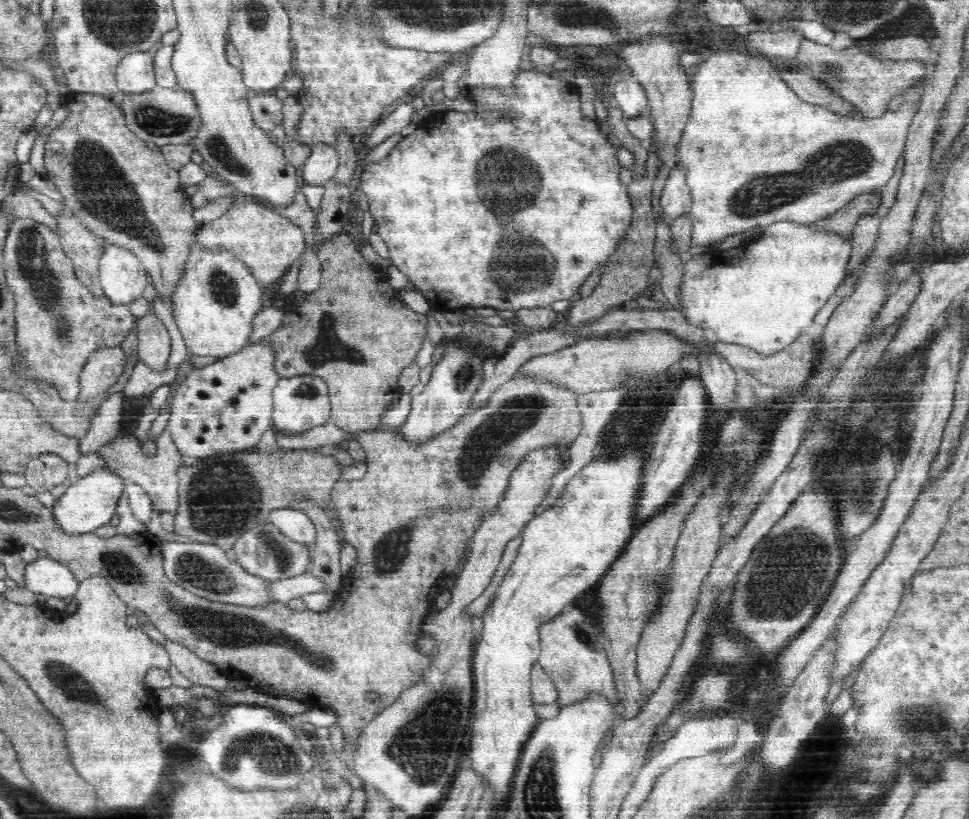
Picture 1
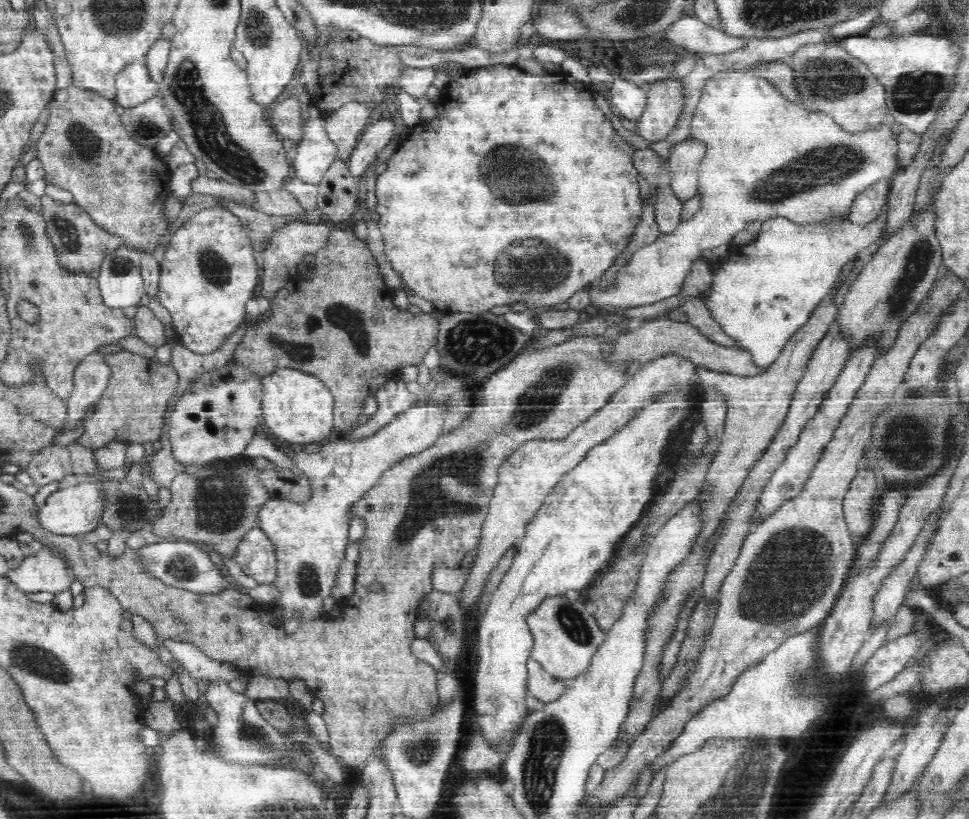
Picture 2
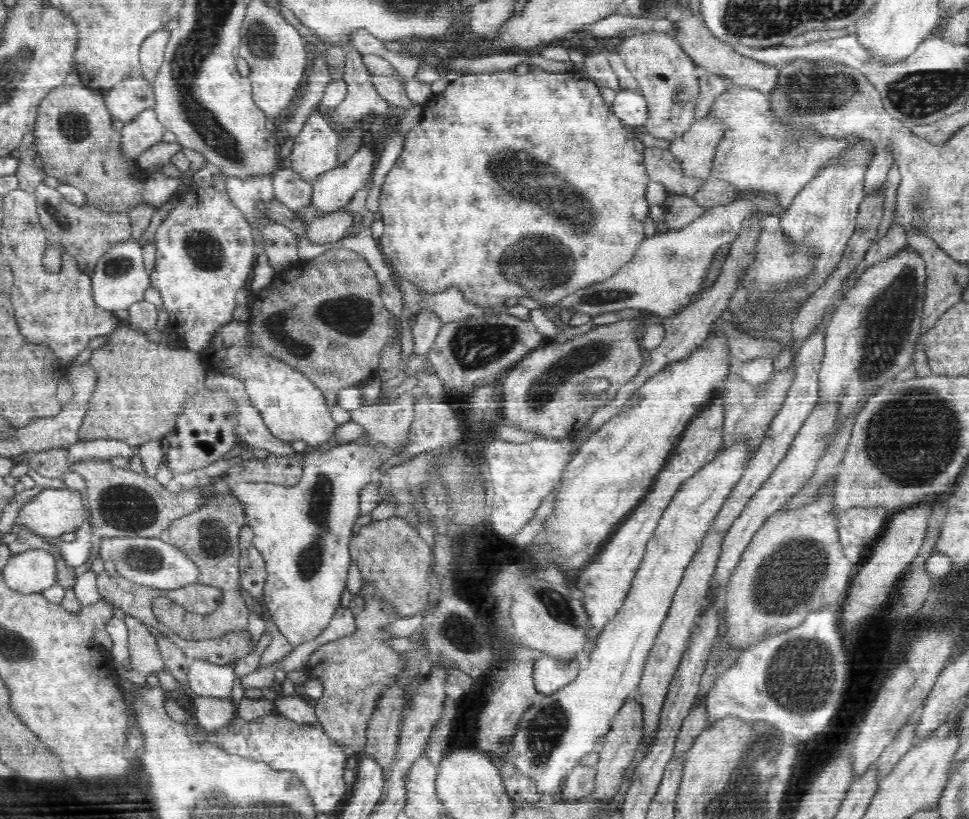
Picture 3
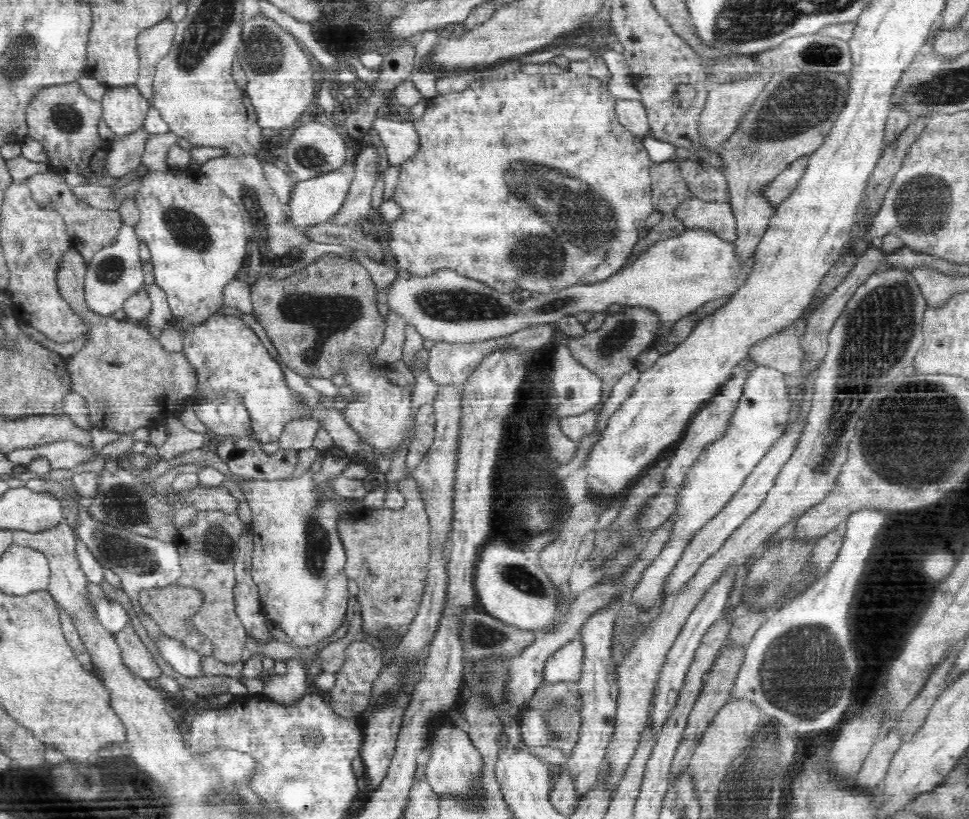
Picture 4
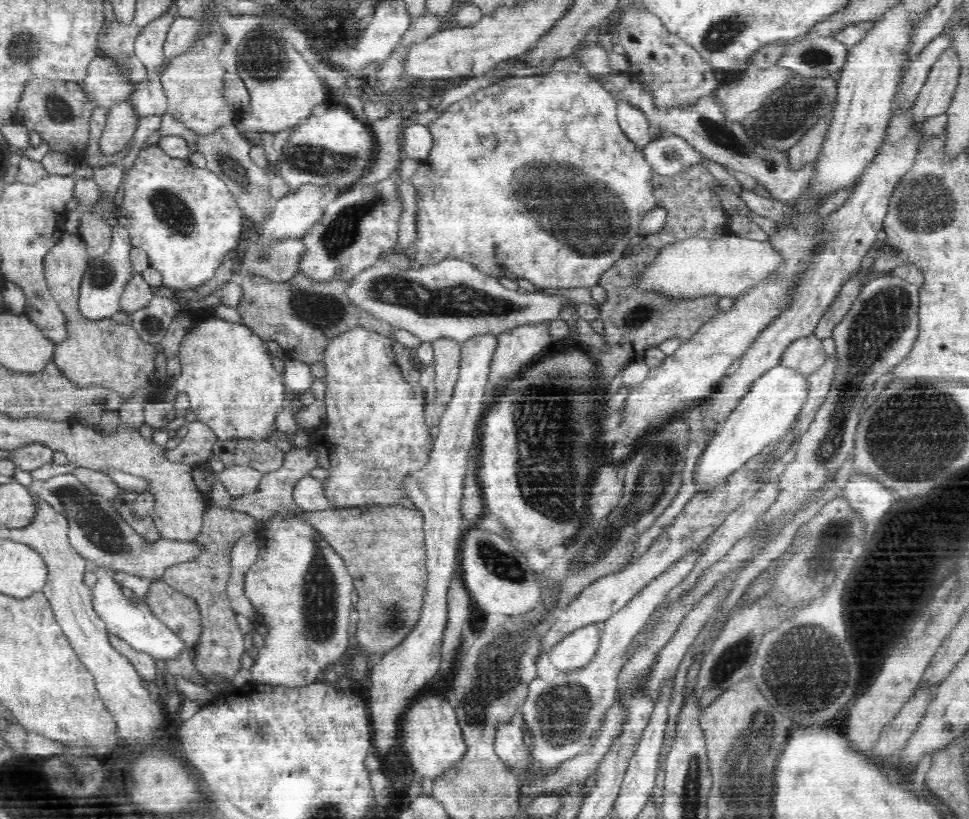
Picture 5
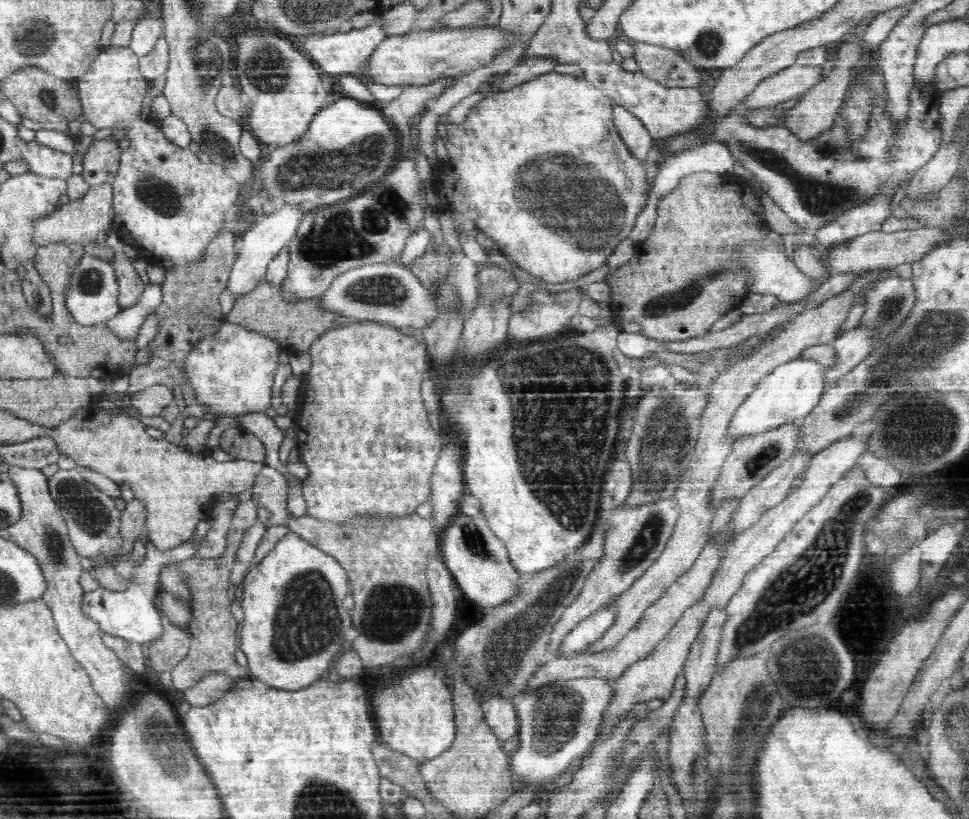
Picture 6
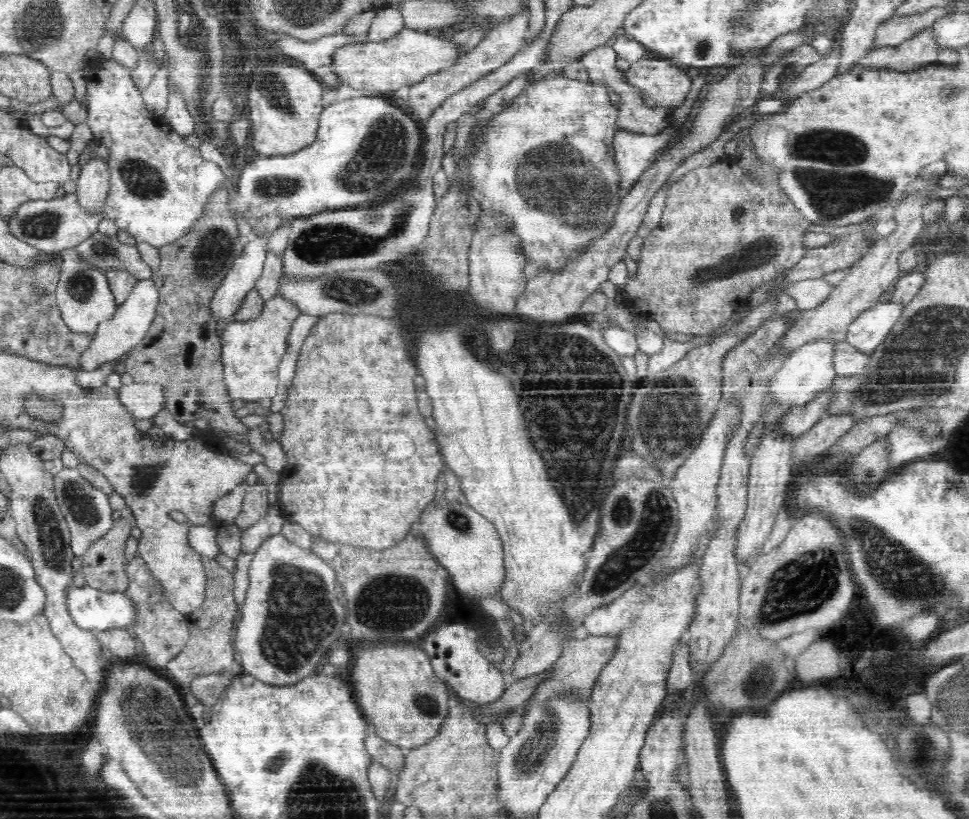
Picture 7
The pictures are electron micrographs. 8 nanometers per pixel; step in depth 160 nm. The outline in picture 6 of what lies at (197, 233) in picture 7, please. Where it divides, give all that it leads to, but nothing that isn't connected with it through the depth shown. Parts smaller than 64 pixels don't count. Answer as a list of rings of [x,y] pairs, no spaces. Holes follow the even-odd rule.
[[[226,228],[221,235],[214,244],[210,244],[203,262],[199,265],[167,269],[166,282],[161,286],[163,299],[157,307],[159,333],[148,346],[152,351],[152,359],[145,365],[138,365],[129,374],[127,393],[130,402],[134,402],[148,388],[164,386],[171,389],[174,384],[180,383],[184,402],[187,405],[195,403],[194,391],[188,386],[186,376],[181,377],[180,370],[192,344],[196,344],[202,334],[212,334],[223,324],[224,316],[218,304],[218,292],[229,284],[239,251],[236,234]],[[230,428],[223,432],[219,448],[234,460],[256,462],[264,467],[270,462],[266,445],[246,428]]]

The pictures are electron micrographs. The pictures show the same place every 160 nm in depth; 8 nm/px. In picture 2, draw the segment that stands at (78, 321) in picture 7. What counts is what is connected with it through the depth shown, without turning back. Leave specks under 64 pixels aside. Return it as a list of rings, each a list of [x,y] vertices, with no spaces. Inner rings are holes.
[[[124,245],[105,256],[96,281],[106,306],[123,309],[139,305],[145,294],[140,268],[140,253]]]

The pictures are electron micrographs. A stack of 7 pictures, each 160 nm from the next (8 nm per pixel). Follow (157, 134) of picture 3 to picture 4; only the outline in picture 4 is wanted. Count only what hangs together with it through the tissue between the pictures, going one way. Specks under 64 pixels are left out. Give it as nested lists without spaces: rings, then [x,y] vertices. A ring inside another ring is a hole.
[[[140,126],[130,134],[116,136],[107,156],[107,174],[120,177],[142,164],[146,145],[152,134],[145,126]]]

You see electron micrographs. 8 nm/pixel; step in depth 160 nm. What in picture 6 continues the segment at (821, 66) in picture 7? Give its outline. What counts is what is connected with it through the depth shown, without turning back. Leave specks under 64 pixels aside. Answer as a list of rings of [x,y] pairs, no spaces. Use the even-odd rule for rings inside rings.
[[[793,63],[784,70],[757,82],[751,92],[738,104],[741,111],[752,108],[764,108],[784,103],[818,83],[821,76],[820,67],[800,66]]]

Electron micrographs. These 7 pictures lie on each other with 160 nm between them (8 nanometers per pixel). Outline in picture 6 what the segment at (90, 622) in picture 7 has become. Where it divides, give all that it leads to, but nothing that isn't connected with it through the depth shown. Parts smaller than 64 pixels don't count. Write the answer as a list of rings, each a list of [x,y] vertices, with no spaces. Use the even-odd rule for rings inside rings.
[[[206,521],[201,522],[198,525],[197,533],[190,540],[182,542],[182,546],[178,545],[178,548],[174,548],[174,550],[160,550],[150,541],[147,544],[145,559],[137,565],[134,564],[130,574],[128,574],[127,590],[116,592],[100,585],[96,590],[85,594],[83,610],[87,611],[87,615],[90,618],[97,620],[101,624],[101,630],[104,633],[139,644],[140,646],[149,647],[155,642],[161,641],[165,628],[163,617],[154,601],[155,593],[160,585],[160,578],[162,578],[164,570],[169,565],[192,558],[194,552],[196,552],[198,542],[204,538],[209,529]]]

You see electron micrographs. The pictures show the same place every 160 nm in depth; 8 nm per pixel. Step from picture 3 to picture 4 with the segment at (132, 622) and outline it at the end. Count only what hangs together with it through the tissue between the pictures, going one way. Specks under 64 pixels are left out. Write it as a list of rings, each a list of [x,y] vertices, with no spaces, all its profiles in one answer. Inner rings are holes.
[[[130,622],[114,637],[120,647],[122,665],[128,673],[146,680],[160,676],[160,667]]]

